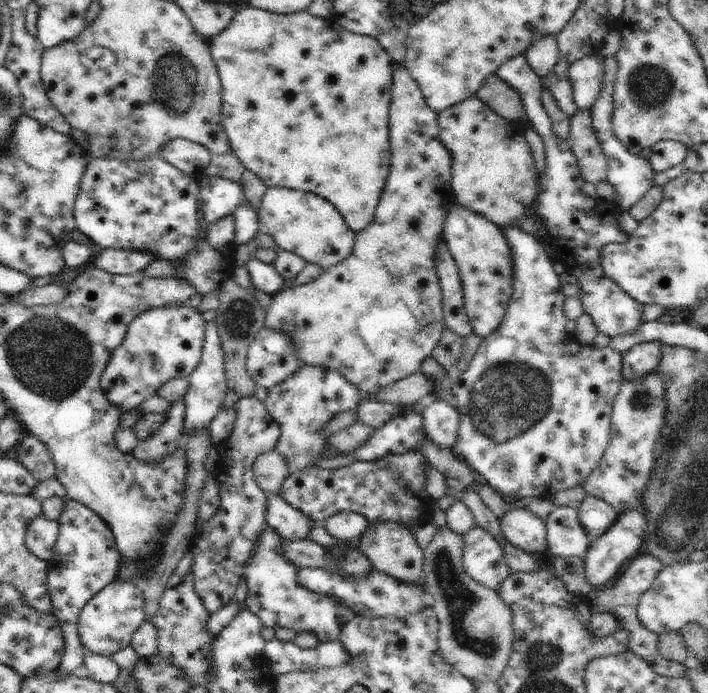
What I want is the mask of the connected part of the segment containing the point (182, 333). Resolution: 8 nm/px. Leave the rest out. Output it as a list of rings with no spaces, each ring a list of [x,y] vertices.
[[[170,304],[140,314],[104,367],[100,378],[104,398],[125,413],[156,395],[158,388],[168,380],[191,375],[201,359],[206,323],[199,309],[190,304]]]

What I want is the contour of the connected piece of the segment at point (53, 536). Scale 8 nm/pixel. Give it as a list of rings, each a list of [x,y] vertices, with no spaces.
[[[38,515],[26,528],[26,548],[40,560],[49,561],[58,538],[58,521]]]

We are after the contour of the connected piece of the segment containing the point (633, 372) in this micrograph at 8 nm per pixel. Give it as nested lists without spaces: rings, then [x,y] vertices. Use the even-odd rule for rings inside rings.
[[[643,342],[629,348],[622,358],[621,382],[638,382],[661,362],[663,342]]]

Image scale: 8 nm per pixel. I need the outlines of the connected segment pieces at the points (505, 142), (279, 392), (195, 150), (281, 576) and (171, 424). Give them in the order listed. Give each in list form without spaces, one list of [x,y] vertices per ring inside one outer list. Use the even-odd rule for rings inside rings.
[[[476,95],[438,113],[439,138],[451,158],[451,187],[460,206],[481,214],[501,228],[518,227],[538,196],[538,170],[530,146],[524,139],[522,125],[510,121],[486,106]]]
[[[301,365],[290,378],[268,389],[263,403],[266,412],[280,425],[281,435],[275,449],[286,460],[290,476],[316,464],[327,443],[323,432],[328,422],[336,414],[356,408],[363,399],[361,390],[342,374],[318,365]]]
[[[176,138],[172,142],[166,142],[166,146],[162,146],[162,150],[158,150],[158,157],[184,174],[198,179],[208,168],[213,154],[201,144]]]
[[[265,526],[257,539],[255,554],[243,570],[247,585],[245,608],[256,614],[263,626],[295,630],[297,633],[314,633],[318,642],[339,640],[340,633],[355,613],[343,601],[328,595],[319,595],[296,582],[300,568],[292,560],[284,558],[282,538],[272,526]]]
[[[180,396],[178,400],[164,412],[166,420],[164,424],[146,440],[138,443],[138,446],[131,452],[138,461],[160,462],[164,456],[172,454],[181,443],[184,443],[185,436],[182,434],[184,426],[185,396]]]

